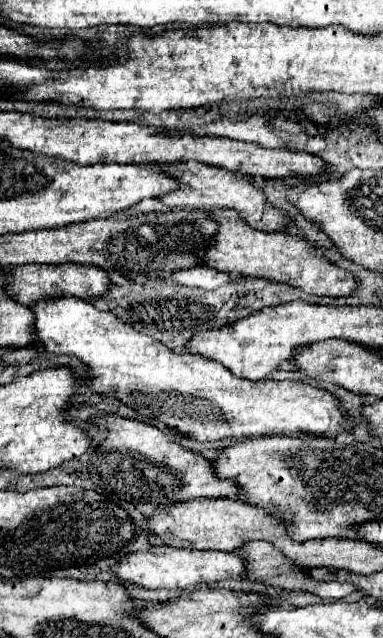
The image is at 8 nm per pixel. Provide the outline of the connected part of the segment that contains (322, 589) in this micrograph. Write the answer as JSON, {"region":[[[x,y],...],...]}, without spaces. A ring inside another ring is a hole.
{"region":[[[247,541],[235,553],[245,561],[247,577],[257,583],[265,583],[265,585],[271,585],[275,589],[285,589],[285,591],[307,591],[307,593],[319,595],[321,599],[343,599],[353,593],[353,589],[349,589],[349,585],[313,581],[311,577],[305,577],[305,573],[301,573],[301,569],[297,565],[293,565],[291,561],[285,561],[285,557],[281,557],[281,553],[277,553],[277,549],[273,549],[273,545],[269,545],[267,541]]]}

